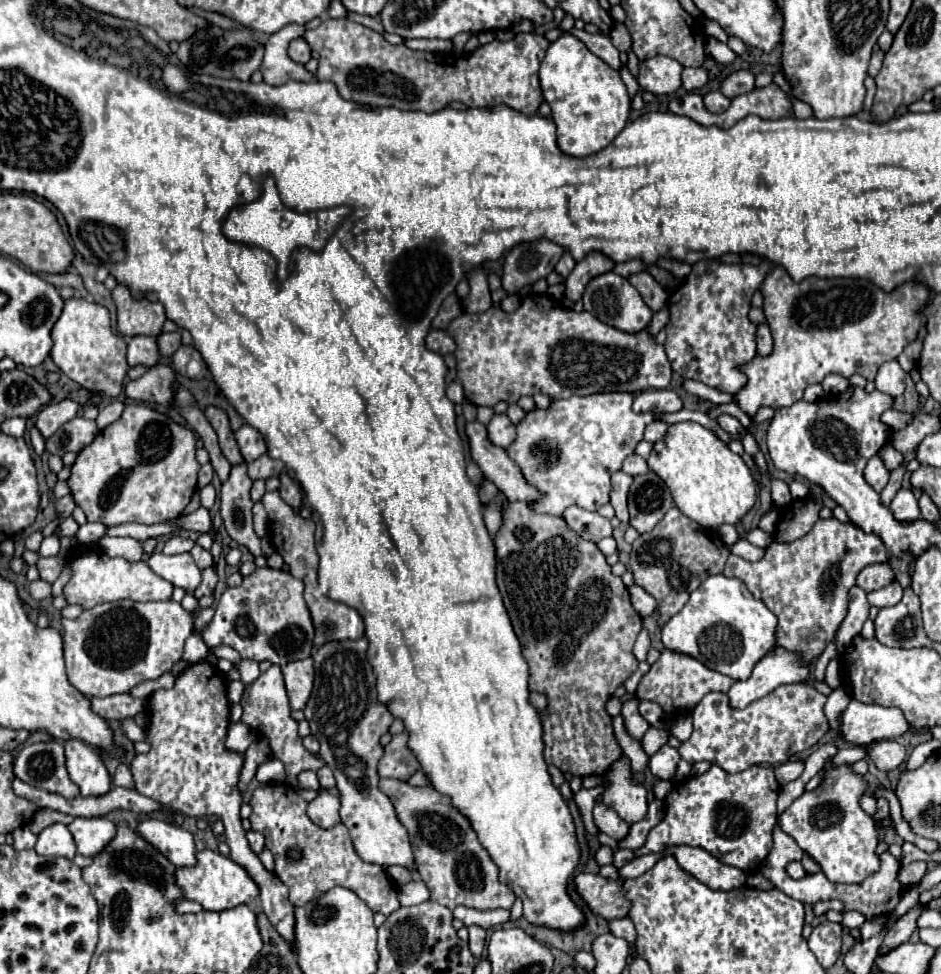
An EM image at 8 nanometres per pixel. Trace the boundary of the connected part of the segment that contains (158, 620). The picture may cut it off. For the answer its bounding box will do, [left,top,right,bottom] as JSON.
[61,600,193,696]

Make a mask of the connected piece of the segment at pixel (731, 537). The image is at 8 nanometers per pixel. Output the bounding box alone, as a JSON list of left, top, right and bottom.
[717,524,739,546]

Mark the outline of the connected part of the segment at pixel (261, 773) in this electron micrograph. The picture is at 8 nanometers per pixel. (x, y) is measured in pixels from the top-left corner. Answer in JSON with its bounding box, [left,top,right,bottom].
[255,758,285,784]

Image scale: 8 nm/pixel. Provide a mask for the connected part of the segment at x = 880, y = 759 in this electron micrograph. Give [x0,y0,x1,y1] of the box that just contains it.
[869,740,907,772]

